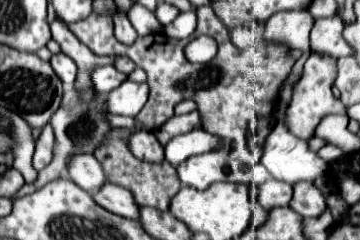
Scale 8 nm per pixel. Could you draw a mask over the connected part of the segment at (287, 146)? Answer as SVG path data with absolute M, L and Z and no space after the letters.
M280 101L274 107L274 119L276 119L276 123L274 123L274 127L272 127L272 131L270 131L270 135L268 135L266 143L264 143L264 149L262 149L262 165L270 171L270 175L274 179L286 181L286 183L292 183L292 185L298 183L298 181L314 181L314 179L322 177L324 173L328 175L330 173L330 165L324 163L318 157L318 153L310 151L308 141L298 139L296 135L292 135L288 131L288 125L286 125L284 117L286 117L286 103Z

